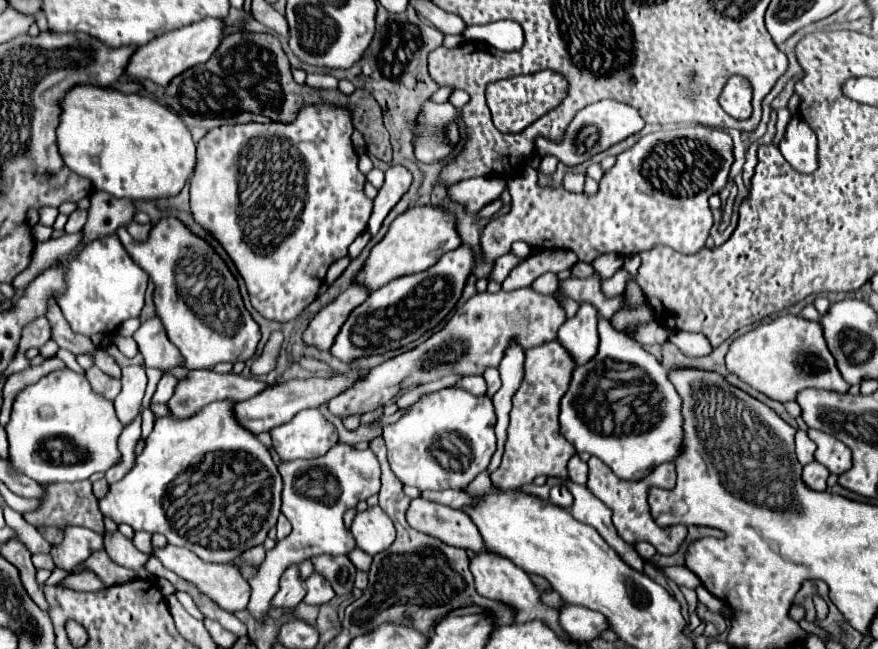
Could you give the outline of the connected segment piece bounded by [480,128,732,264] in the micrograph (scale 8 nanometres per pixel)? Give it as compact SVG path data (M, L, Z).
M676 128L666 132L654 132L640 138L632 148L616 156L616 164L604 172L600 180L600 192L596 196L570 194L564 188L540 188L536 184L536 168L526 166L522 176L508 182L512 196L512 208L508 214L492 218L482 234L480 248L484 262L492 264L502 254L510 252L512 242L522 240L532 248L566 248L576 252L578 260L592 262L602 254L638 254L640 250L652 248L654 242L662 242L680 254L696 254L712 228L712 212L708 198L720 192L728 182L732 158L732 142L726 132L710 128Z

